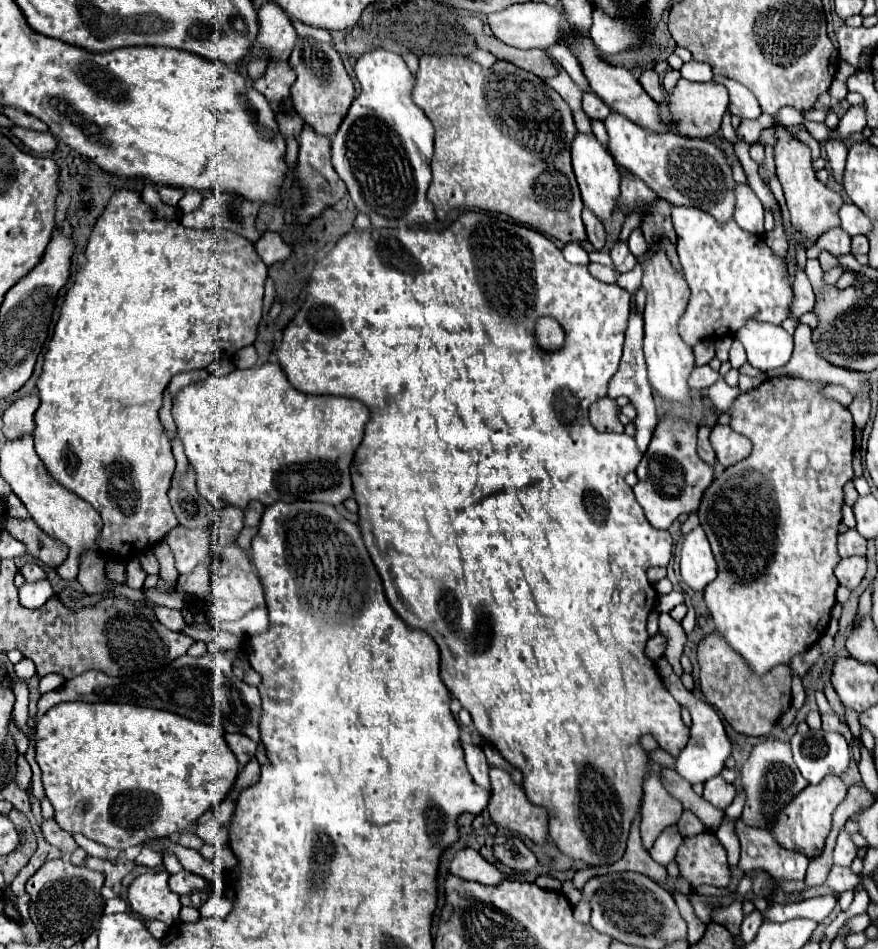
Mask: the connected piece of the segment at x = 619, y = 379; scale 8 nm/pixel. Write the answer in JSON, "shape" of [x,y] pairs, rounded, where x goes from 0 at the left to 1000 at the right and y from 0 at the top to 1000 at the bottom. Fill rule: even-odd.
{"shape":[[[724,322],[718,327],[718,335],[715,335],[715,346],[713,346],[713,360],[711,360],[711,373],[706,379],[706,388],[699,394],[699,398],[695,400],[695,409],[692,409],[692,419],[702,419],[702,417],[713,417],[718,419],[720,428],[724,430],[727,438],[724,438],[724,468],[731,476],[736,476],[740,464],[743,464],[743,455],[749,449],[749,438],[747,438],[747,430],[745,430],[745,419],[743,419],[743,409],[736,400],[736,384],[733,384],[732,372],[733,356],[733,337],[732,332]]]}

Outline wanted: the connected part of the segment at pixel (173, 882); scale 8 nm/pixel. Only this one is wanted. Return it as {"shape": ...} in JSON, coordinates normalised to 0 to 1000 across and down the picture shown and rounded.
{"shape":[[[203,919],[198,923],[194,923],[194,938],[198,938],[200,942],[219,942],[219,940],[228,940],[228,938],[237,938],[239,932],[226,923],[226,921],[219,921],[219,919]]]}

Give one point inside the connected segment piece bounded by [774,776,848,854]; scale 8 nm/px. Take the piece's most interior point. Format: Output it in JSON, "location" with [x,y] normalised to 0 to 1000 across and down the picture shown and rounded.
{"location":[918,866]}

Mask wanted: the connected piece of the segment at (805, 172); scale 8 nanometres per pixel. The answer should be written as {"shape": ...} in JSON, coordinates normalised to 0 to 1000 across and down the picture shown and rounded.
{"shape":[[[884,131],[886,137],[886,148],[882,156],[882,166],[884,166],[884,185],[893,198],[895,215],[900,221],[900,236],[902,242],[909,247],[909,253],[913,259],[927,259],[929,251],[941,247],[945,240],[952,240],[957,236],[954,232],[954,221],[961,215],[959,207],[945,200],[941,194],[936,194],[927,179],[925,179],[925,166],[923,166],[923,156],[909,150],[900,139],[895,139],[893,133]]]}

